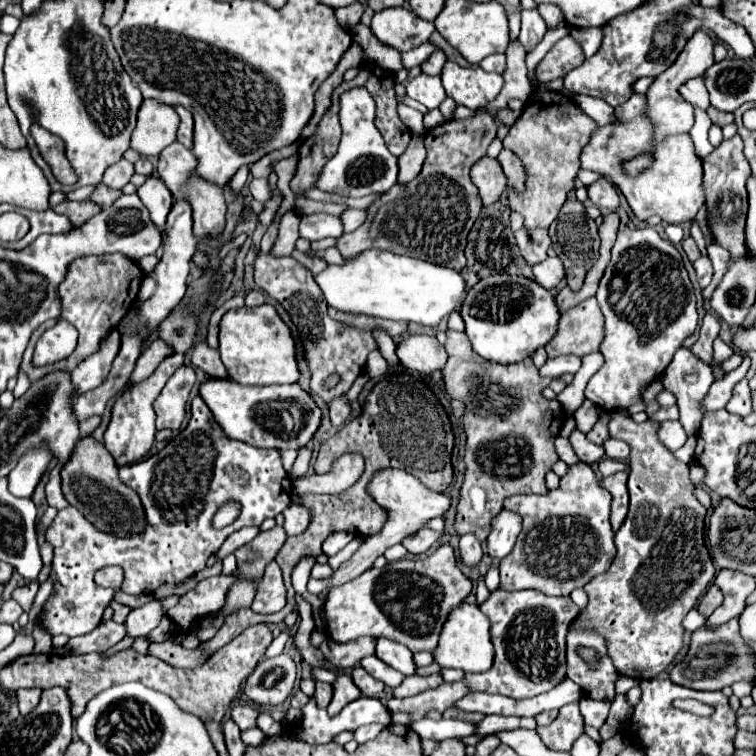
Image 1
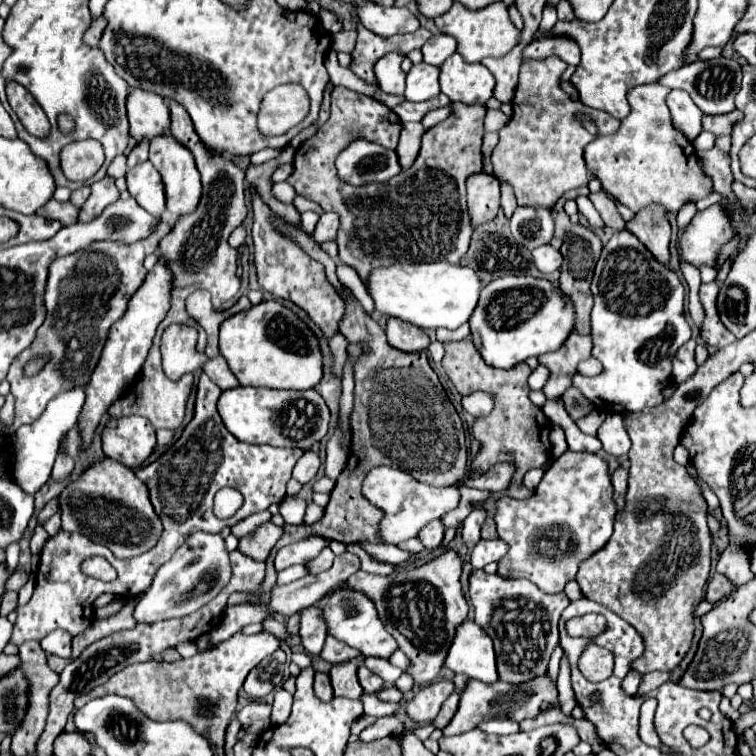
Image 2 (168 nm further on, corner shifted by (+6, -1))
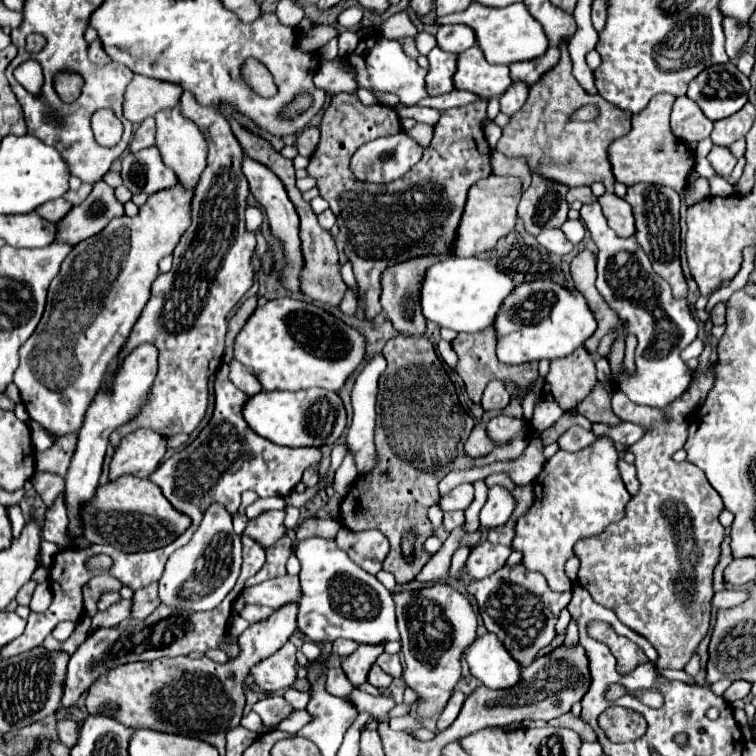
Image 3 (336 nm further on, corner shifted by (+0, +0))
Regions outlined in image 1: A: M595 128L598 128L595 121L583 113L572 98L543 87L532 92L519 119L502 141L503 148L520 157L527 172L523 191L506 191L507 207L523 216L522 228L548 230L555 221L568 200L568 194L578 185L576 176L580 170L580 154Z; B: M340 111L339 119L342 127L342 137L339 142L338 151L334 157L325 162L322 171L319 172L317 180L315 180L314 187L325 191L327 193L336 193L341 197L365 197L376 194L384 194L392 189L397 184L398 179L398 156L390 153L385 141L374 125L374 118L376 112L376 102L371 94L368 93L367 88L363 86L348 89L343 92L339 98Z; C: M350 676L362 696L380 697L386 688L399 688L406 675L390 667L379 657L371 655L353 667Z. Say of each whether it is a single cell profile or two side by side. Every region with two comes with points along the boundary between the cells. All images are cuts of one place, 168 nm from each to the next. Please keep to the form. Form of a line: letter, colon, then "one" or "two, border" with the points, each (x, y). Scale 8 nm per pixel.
A: one
B: one
C: two, border (359, 665), (374, 678), (380, 680), (386, 687)

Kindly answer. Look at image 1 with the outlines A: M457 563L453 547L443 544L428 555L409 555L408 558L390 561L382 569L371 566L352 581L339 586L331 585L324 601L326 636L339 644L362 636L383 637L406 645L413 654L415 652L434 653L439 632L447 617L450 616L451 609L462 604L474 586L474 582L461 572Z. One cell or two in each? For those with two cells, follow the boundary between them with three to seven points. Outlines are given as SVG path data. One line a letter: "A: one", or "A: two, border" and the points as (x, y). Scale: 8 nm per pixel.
A: one

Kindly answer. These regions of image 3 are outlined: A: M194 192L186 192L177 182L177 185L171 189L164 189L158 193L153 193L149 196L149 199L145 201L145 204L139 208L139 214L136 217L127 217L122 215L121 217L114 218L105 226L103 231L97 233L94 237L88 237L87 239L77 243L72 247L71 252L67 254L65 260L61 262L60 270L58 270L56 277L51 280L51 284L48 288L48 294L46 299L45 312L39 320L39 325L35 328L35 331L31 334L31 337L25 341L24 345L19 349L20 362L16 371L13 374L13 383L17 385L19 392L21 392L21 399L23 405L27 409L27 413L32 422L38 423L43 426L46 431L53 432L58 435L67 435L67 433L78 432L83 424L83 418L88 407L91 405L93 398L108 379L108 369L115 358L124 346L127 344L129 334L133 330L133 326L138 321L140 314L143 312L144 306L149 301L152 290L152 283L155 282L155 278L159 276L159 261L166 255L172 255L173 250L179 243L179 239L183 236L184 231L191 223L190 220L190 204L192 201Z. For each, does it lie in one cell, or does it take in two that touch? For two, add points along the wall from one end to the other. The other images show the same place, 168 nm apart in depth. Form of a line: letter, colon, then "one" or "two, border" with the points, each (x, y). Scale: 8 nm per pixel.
A: one

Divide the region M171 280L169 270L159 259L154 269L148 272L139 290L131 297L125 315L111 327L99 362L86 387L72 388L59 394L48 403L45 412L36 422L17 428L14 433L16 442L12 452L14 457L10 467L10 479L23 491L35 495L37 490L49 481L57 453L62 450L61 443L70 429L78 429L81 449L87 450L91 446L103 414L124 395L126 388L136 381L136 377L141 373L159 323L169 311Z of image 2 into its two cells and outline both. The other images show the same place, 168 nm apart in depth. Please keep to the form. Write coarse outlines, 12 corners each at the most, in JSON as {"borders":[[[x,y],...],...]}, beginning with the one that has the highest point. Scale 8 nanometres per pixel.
{"borders":[[[159,259],[111,327],[76,424],[91,446],[103,414],[141,373],[169,311]],[[85,387],[48,403],[15,431],[10,479],[35,495],[49,481]]]}

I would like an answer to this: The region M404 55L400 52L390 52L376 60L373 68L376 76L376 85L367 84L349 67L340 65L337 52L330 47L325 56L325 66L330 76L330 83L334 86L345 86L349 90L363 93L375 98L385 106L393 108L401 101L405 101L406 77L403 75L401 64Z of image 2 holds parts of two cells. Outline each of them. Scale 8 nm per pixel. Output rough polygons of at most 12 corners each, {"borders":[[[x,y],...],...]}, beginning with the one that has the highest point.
{"borders":[[[330,47],[324,63],[334,86],[363,93],[391,109],[404,95],[389,95],[379,85],[355,76],[340,65]],[[390,52],[373,66],[376,85],[404,95],[404,55]]]}

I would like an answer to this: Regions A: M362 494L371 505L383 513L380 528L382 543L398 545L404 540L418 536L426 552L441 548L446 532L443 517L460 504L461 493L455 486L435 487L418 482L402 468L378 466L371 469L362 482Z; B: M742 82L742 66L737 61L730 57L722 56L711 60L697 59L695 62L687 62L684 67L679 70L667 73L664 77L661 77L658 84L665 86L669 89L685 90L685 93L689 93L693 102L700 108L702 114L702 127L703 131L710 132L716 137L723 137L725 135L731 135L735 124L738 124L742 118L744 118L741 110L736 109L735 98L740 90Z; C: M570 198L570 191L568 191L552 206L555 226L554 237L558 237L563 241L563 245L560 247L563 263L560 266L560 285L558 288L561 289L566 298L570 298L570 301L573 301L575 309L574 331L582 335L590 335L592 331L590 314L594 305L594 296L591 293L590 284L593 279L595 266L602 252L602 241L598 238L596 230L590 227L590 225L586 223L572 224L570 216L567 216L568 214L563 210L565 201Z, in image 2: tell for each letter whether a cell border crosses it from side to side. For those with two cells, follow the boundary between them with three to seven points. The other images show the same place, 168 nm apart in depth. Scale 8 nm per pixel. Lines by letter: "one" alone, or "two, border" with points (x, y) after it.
A: two, border (442, 519), (436, 518), (431, 520), (418, 535)
B: two, border (735, 109), (717, 115), (704, 115)
C: one

